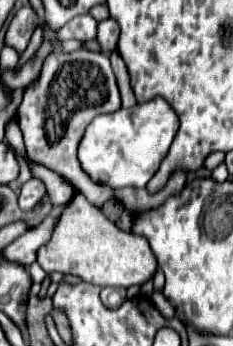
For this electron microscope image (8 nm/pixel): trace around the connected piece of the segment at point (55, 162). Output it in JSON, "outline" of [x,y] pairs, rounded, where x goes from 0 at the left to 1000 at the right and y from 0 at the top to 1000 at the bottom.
{"outline":[[[343,142],[318,153],[240,153],[197,165],[163,240],[112,257],[103,292],[69,338],[86,379],[103,390],[120,454],[146,471],[180,471],[189,483],[292,517],[326,552],[343,552],[352,564],[369,564],[369,575],[386,575],[386,587],[438,598],[472,569],[489,569],[489,552],[472,540],[403,529],[352,494],[326,454],[326,431],[369,367],[412,332],[489,327],[506,315],[515,315],[515,269],[464,159],[429,147],[412,153]]]}

